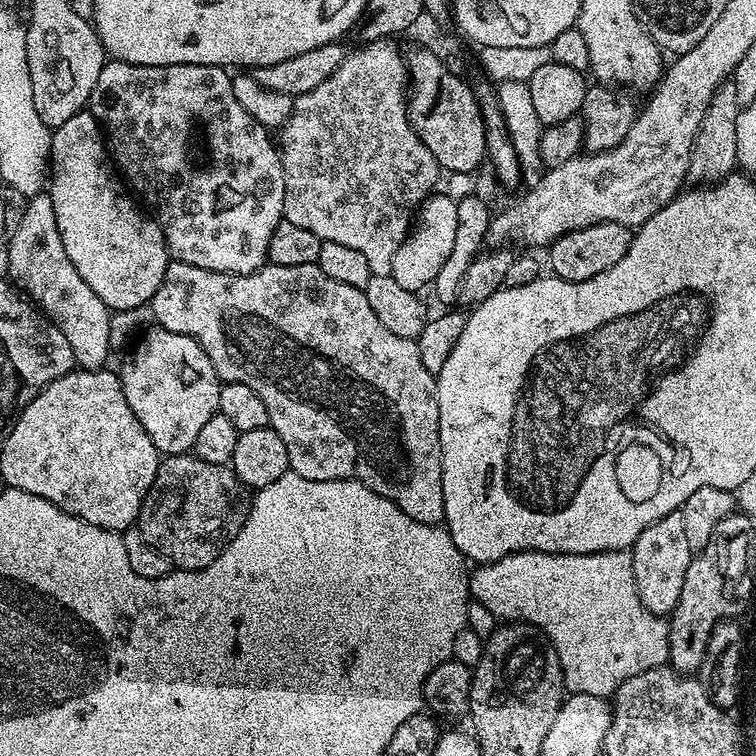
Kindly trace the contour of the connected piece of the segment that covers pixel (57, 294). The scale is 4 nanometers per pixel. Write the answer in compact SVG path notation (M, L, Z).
M41 194L29 199L26 215L8 241L7 275L11 283L31 297L36 307L66 334L66 342L70 342L70 350L74 350L77 369L100 370L107 365L104 363L108 360L108 352L113 351L110 342L112 312L102 298L82 282L82 274L74 270L66 246L62 246L62 234L58 234L58 218L54 218L51 196Z

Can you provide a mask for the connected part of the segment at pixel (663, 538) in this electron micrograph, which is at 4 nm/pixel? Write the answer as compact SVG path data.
M679 510L658 518L632 544L630 549L632 569L634 570L634 586L638 590L638 598L642 606L655 616L667 617L674 610L675 603L682 589L682 580L686 577L694 550L686 539L686 529L682 523Z

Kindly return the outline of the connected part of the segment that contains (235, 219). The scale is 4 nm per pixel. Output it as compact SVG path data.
M109 59L104 65L102 74L98 74L98 82L94 82L94 90L92 91L92 98L90 101L90 111L93 118L98 121L104 133L105 141L110 149L110 155L119 171L122 173L123 179L130 185L133 193L141 192L144 195L144 200L153 208L154 219L160 225L164 232L164 241L168 244L168 251L172 260L181 260L190 266L198 266L206 270L214 270L215 272L229 272L235 276L245 276L251 272L258 271L259 268L265 267L268 258L268 247L270 246L270 238L274 235L274 226L278 226L281 220L284 219L284 195L286 194L286 182L284 181L284 171L282 170L282 162L280 161L280 154L277 145L268 137L269 129L264 127L258 121L251 117L250 114L242 108L237 98L234 98L234 86L232 85L233 77L227 75L225 69L218 64L167 64L166 66L142 66L141 64L127 64L121 60Z

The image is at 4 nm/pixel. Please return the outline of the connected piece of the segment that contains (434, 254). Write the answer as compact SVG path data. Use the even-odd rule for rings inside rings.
M439 192L429 195L420 205L407 238L394 254L391 276L400 286L417 293L435 280L442 265L450 256L457 238L458 212L456 200Z

